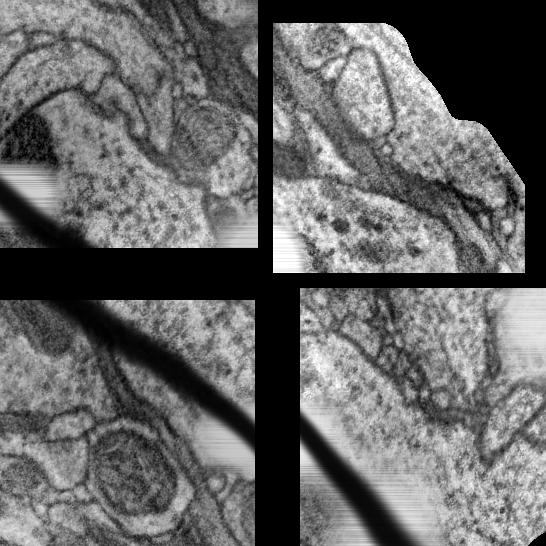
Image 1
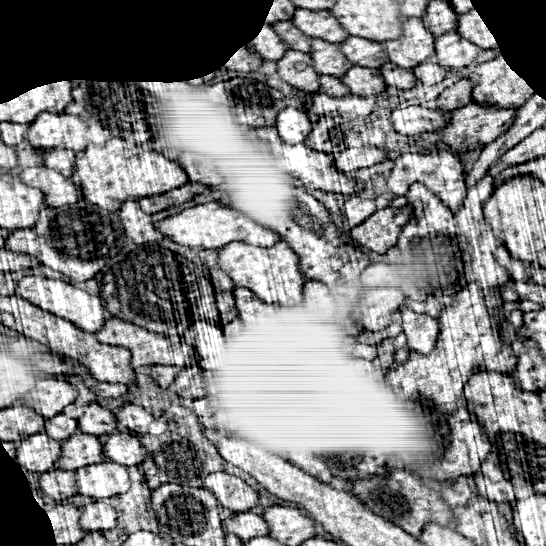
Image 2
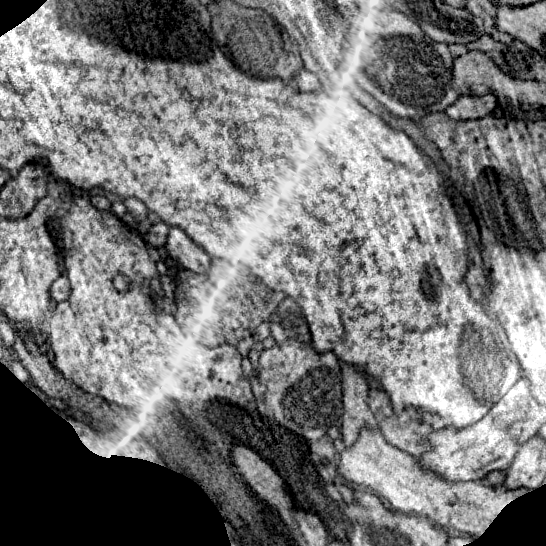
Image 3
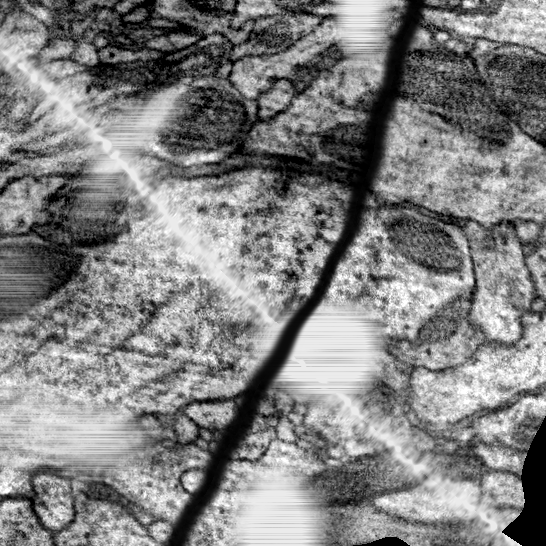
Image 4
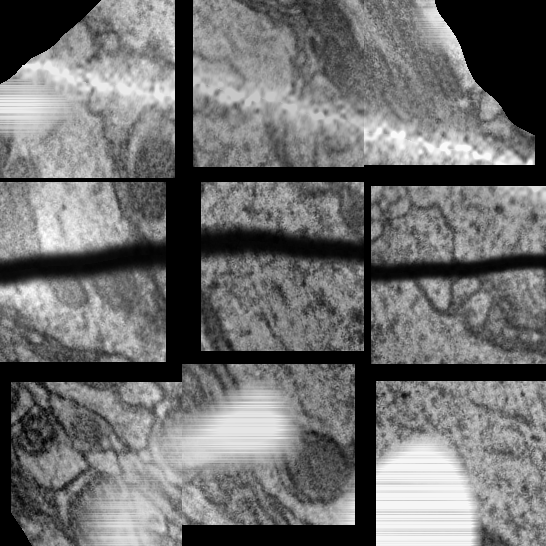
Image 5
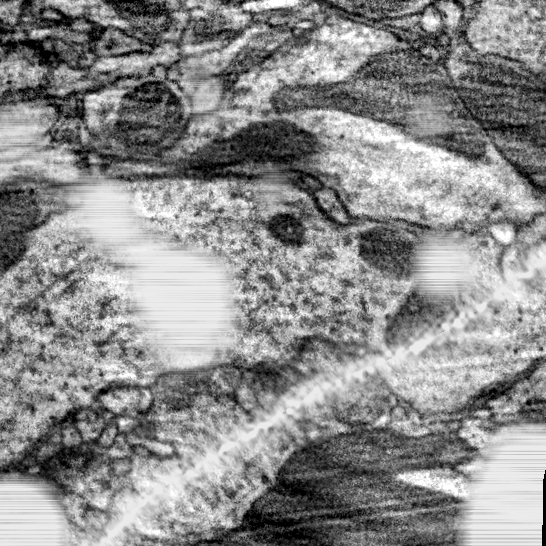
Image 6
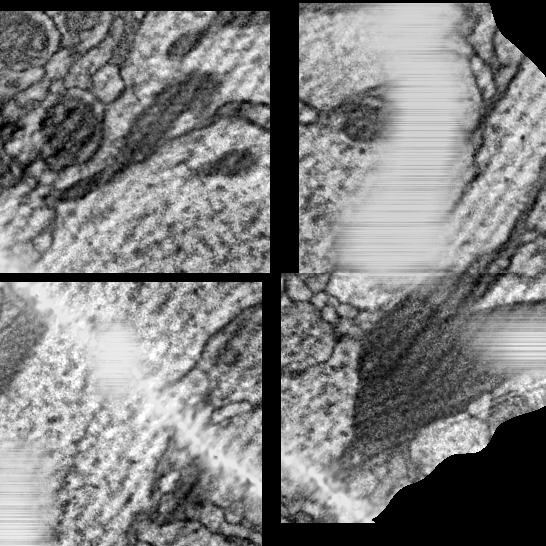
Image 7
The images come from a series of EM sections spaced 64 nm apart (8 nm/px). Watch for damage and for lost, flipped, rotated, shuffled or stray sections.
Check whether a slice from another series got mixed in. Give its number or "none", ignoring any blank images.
2

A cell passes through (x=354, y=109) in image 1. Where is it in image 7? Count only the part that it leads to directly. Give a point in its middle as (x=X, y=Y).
(x=459, y=441)

